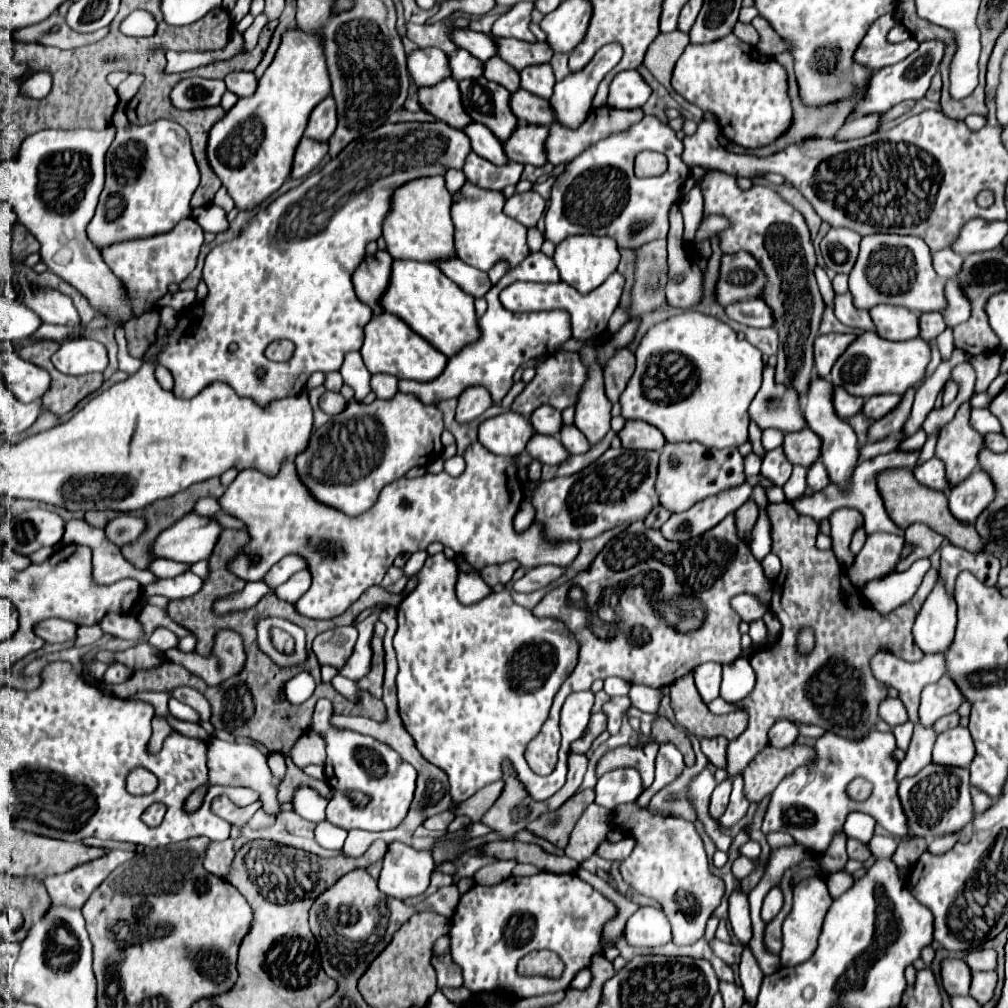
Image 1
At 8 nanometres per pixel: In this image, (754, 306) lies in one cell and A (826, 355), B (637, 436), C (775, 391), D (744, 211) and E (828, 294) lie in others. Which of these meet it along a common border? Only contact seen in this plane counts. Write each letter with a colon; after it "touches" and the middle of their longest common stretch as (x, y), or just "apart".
A: apart
B: apart
C: apart
D: touches (769, 309)
E: apart

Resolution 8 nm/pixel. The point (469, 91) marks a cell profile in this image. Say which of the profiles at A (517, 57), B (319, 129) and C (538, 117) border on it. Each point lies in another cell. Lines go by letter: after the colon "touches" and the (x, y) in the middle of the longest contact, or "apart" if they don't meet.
A: apart
B: apart
C: touches (510, 109)

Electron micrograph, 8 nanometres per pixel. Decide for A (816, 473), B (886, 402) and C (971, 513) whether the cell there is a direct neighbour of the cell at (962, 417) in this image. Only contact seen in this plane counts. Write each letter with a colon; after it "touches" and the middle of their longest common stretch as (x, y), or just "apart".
A: apart
B: apart
C: touches (964, 479)

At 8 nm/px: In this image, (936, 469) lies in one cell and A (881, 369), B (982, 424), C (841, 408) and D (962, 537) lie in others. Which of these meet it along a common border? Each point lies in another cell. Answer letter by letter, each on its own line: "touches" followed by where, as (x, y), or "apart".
A: apart
B: apart
C: apart
D: touches (924, 484)

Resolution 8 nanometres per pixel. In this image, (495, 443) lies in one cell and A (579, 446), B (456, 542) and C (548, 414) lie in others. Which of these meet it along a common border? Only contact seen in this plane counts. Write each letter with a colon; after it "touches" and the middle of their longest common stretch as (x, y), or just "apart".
A: apart
B: touches (493, 452)
C: touches (531, 425)

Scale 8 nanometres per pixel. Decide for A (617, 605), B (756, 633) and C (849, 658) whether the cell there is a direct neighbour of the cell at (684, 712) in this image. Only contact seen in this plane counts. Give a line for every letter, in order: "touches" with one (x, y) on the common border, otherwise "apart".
A: touches (680, 677)
B: apart
C: touches (731, 712)

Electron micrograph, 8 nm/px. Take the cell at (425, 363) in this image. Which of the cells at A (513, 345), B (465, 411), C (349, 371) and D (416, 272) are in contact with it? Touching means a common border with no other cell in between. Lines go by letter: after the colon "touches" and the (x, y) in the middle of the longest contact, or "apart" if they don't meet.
A: touches (425, 381)
B: apart
C: touches (364, 363)
D: touches (416, 332)

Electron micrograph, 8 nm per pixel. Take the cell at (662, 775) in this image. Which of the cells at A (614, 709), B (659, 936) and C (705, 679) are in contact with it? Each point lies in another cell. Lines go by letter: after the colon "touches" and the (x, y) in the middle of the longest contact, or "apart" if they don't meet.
A: apart
B: apart
C: apart

